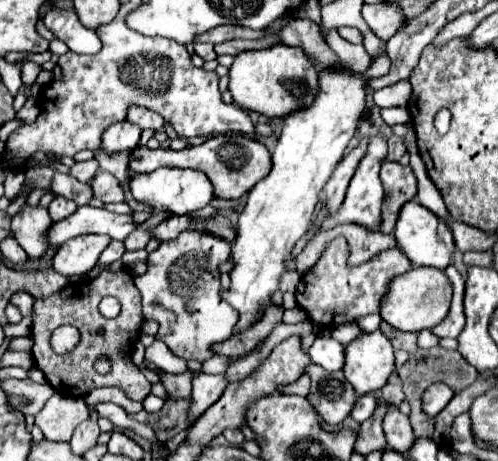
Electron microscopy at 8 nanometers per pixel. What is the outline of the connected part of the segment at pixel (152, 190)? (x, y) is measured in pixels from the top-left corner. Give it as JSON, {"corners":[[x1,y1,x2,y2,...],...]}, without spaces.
{"corners":[[157,168,149,174,135,174,131,178,131,194,137,202,151,206,155,212,169,212,175,216,183,216,195,210,205,208,213,198,213,184,199,170,183,170,183,168]]}

